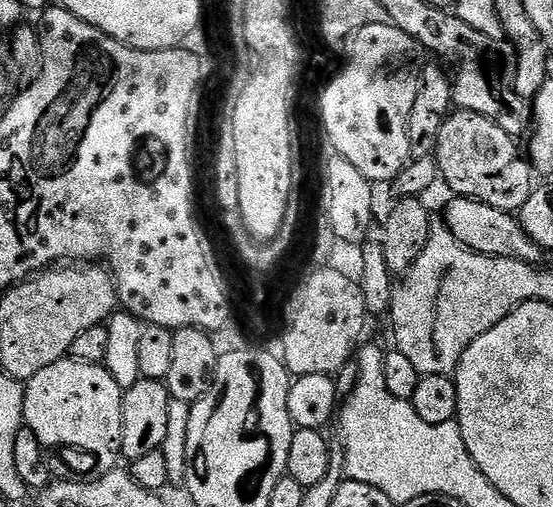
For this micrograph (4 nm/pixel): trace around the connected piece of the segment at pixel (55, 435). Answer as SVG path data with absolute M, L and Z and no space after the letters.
M65 357L49 368L41 368L23 388L23 420L48 451L59 450L59 458L72 475L83 480L100 478L116 469L121 451L121 404L123 391L98 362L79 362Z

